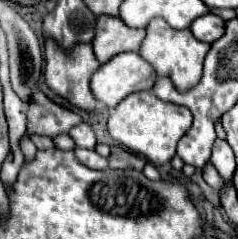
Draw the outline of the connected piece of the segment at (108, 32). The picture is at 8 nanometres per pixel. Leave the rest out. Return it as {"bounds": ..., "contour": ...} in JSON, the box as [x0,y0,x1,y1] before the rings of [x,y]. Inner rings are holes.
{"bounds":[92,17,146,63],"contour":[[[98,17],[96,35],[92,41],[94,55],[100,63],[110,61],[114,55],[124,51],[138,51],[146,29],[132,29],[120,17]]]}

